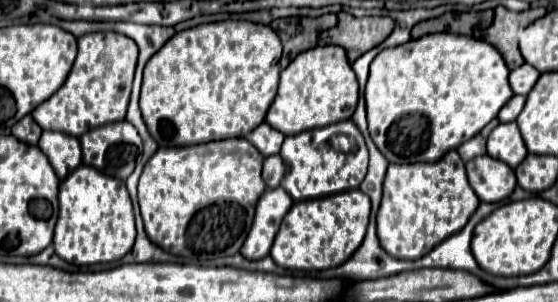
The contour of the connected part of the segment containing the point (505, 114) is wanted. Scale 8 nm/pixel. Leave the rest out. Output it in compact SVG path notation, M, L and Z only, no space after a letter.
M514 95L498 113L498 119L500 123L508 123L508 121L516 121L516 117L520 115L520 111L524 109L524 103L526 103L526 97L520 97L520 95Z

